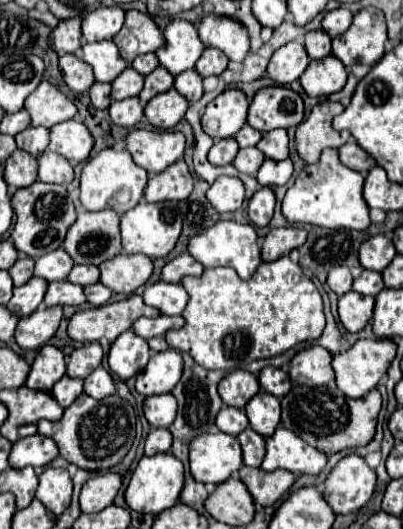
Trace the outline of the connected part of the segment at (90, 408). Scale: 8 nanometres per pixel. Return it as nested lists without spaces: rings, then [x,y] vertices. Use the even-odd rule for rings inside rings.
[[[83,393],[71,407],[65,409],[59,421],[51,423],[43,419],[37,425],[43,437],[49,437],[57,443],[59,455],[63,459],[91,473],[107,471],[117,465],[127,455],[135,439],[135,411],[119,395],[107,397],[105,401],[97,401]]]

